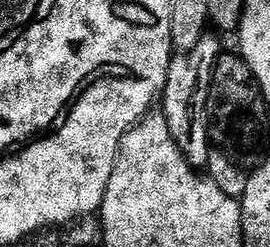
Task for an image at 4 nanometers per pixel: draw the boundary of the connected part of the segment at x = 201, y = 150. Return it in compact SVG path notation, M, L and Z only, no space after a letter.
M205 35L189 53L174 56L170 60L169 74L165 80L163 96L159 101L159 105L165 108L163 116L169 125L169 130L173 132L178 145L181 146L181 152L186 154L193 163L197 163L197 160L200 162L207 153L207 130L198 120L199 98L203 93L203 82L210 76L213 62L217 60L222 49L223 46L215 38Z

